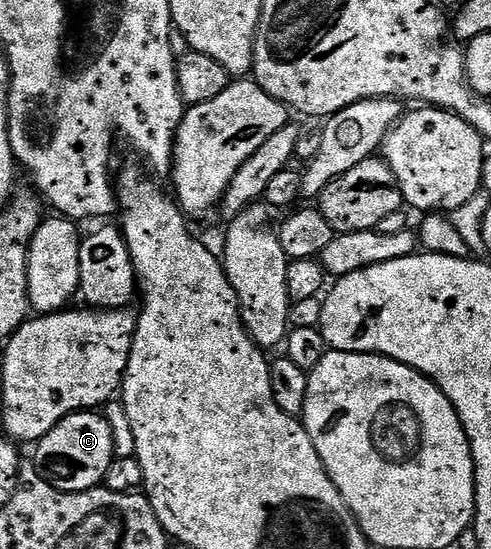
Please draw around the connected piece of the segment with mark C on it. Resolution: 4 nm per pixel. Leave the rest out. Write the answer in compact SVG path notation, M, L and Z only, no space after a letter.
M96 410L76 411L74 415L63 417L32 451L31 462L37 475L43 477L47 485L67 493L83 493L102 486L118 454L112 425Z

